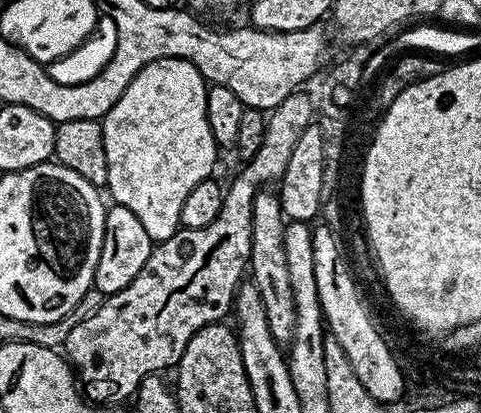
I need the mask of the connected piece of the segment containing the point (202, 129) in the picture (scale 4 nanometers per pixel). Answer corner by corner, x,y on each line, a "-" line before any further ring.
159,58
150,62
121,92
121,100
109,108
102,118
105,136
105,160
109,160
109,176
106,189
111,190
110,201
116,206
129,208
137,220
149,232
152,243
169,240
181,228
181,204
185,196
201,184
201,180
212,177
215,170
215,137
207,119
207,91
209,84
201,72
187,58

